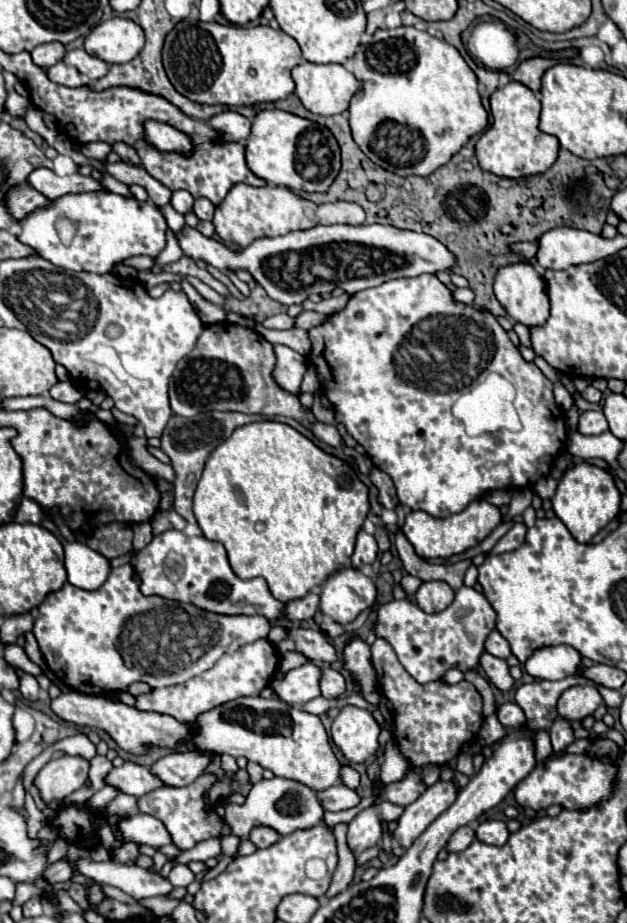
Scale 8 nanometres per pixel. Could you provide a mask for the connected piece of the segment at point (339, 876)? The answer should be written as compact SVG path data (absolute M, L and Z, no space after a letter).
M347 824L333 826L333 834L335 834L335 840L337 840L337 852L339 852L339 864L333 872L333 880L331 880L331 886L327 890L329 898L343 892L351 884L353 872L355 872L355 856L351 854L351 850L347 846L345 832L347 832Z

